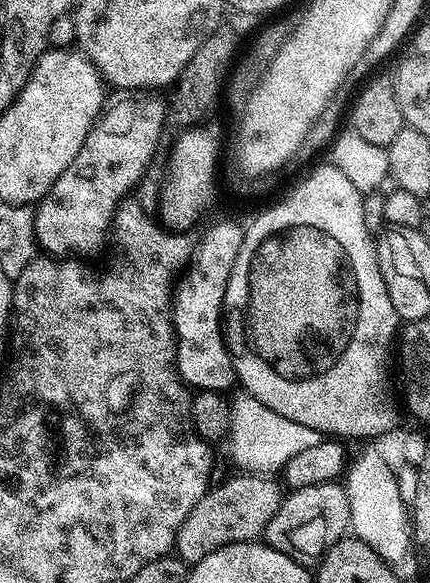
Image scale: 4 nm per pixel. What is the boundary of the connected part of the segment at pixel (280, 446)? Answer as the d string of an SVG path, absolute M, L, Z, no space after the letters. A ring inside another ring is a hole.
M243 396L232 407L232 456L240 465L241 471L261 476L272 476L283 471L284 465L298 452L306 448L321 445L322 435L314 428L306 428L306 424L294 424L294 420L286 420L286 416L278 416L266 404L251 396Z

